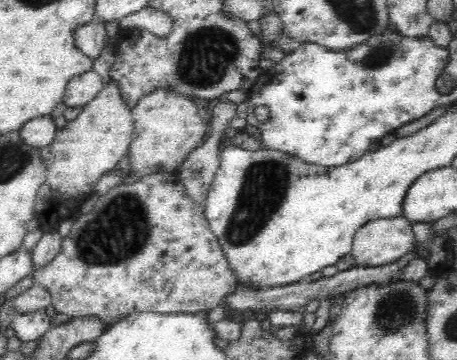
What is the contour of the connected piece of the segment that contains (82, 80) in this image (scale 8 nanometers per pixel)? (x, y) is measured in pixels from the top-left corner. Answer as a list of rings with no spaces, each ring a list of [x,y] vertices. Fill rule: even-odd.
[[[95,70],[77,74],[67,84],[63,103],[66,107],[83,107],[87,105],[103,87],[103,80]]]

